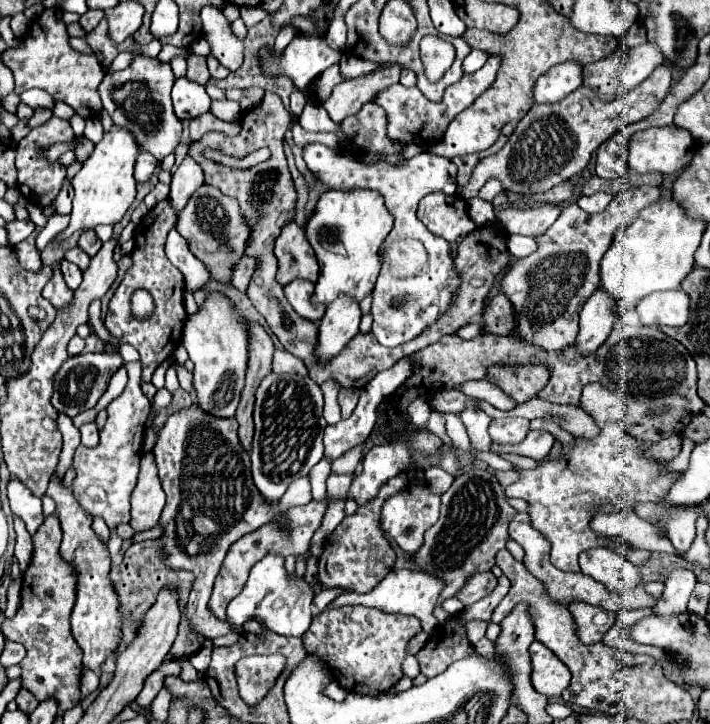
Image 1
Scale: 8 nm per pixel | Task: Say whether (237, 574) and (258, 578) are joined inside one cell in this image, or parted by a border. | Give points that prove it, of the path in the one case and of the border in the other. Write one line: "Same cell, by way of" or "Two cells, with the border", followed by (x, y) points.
Two cells, with the border (238, 626), (228, 618), (226, 609), (227, 605), (241, 593), (242, 588), (247, 584), (253, 565), (270, 554), (285, 556)

